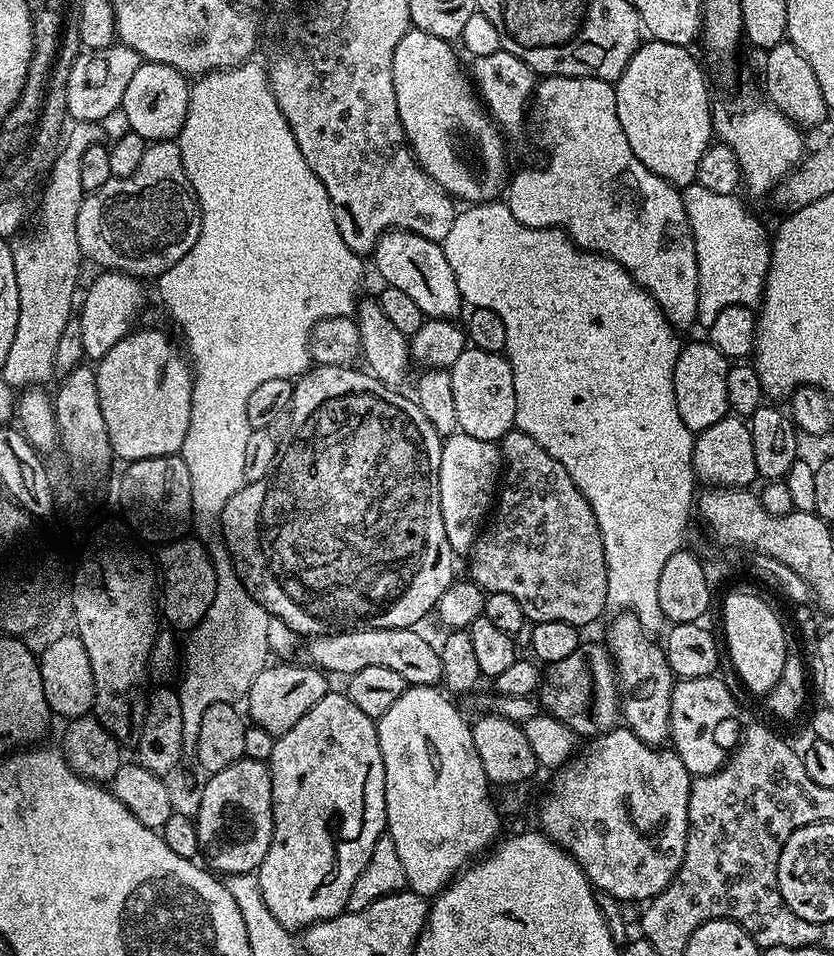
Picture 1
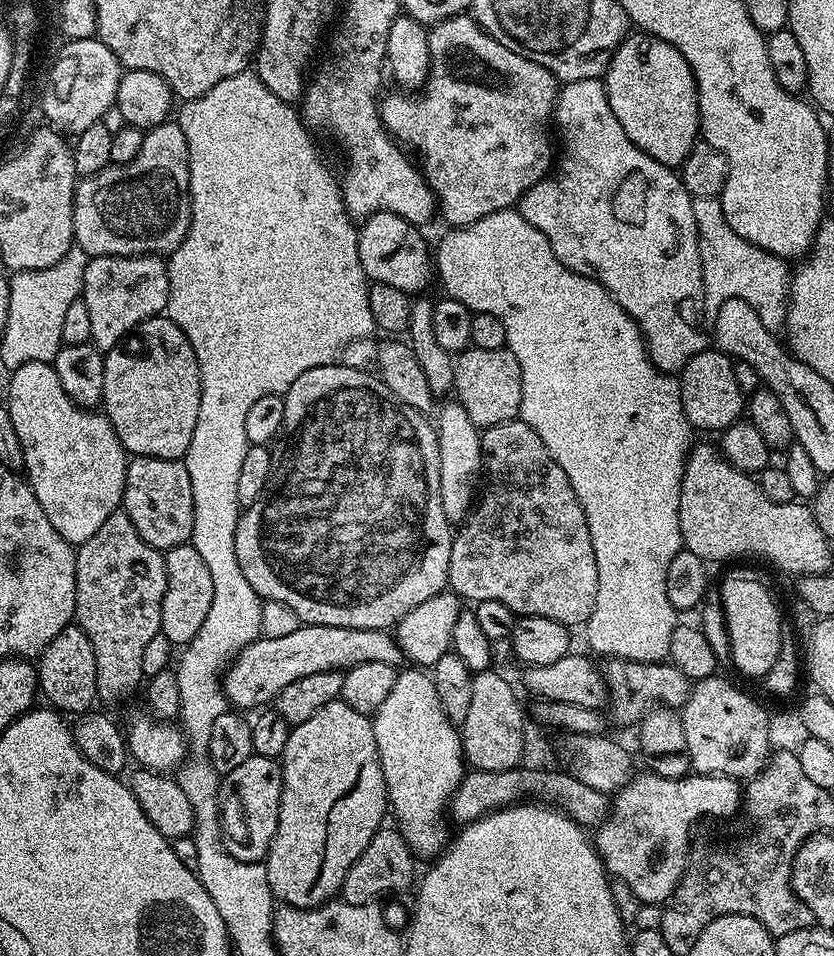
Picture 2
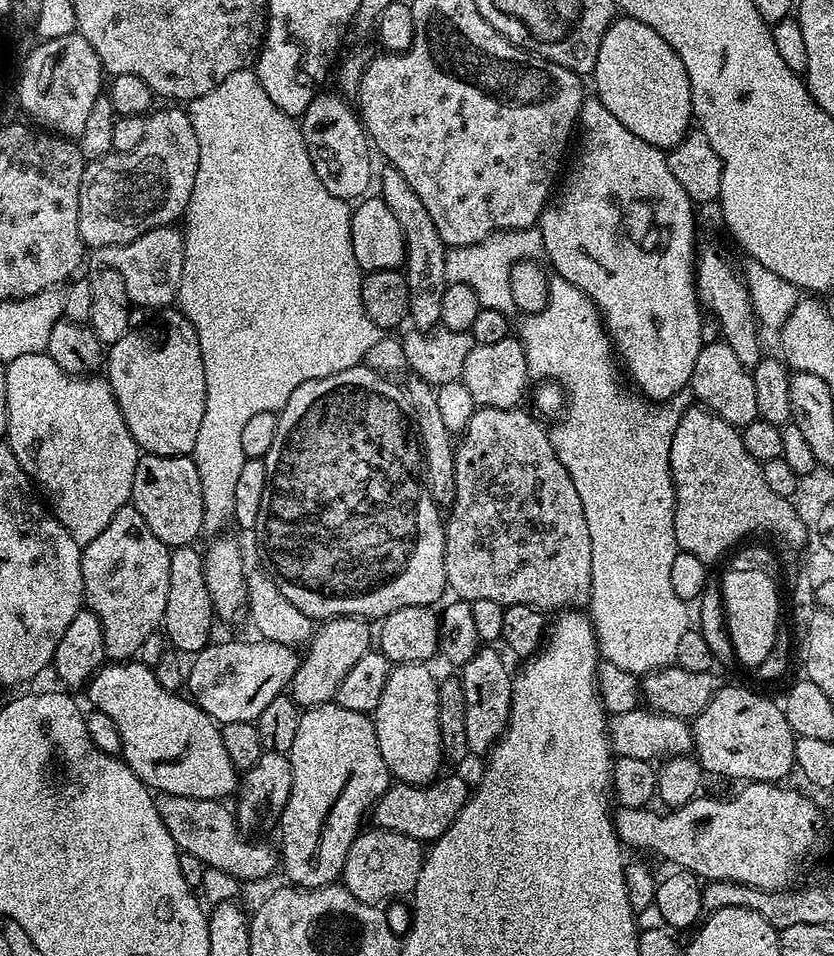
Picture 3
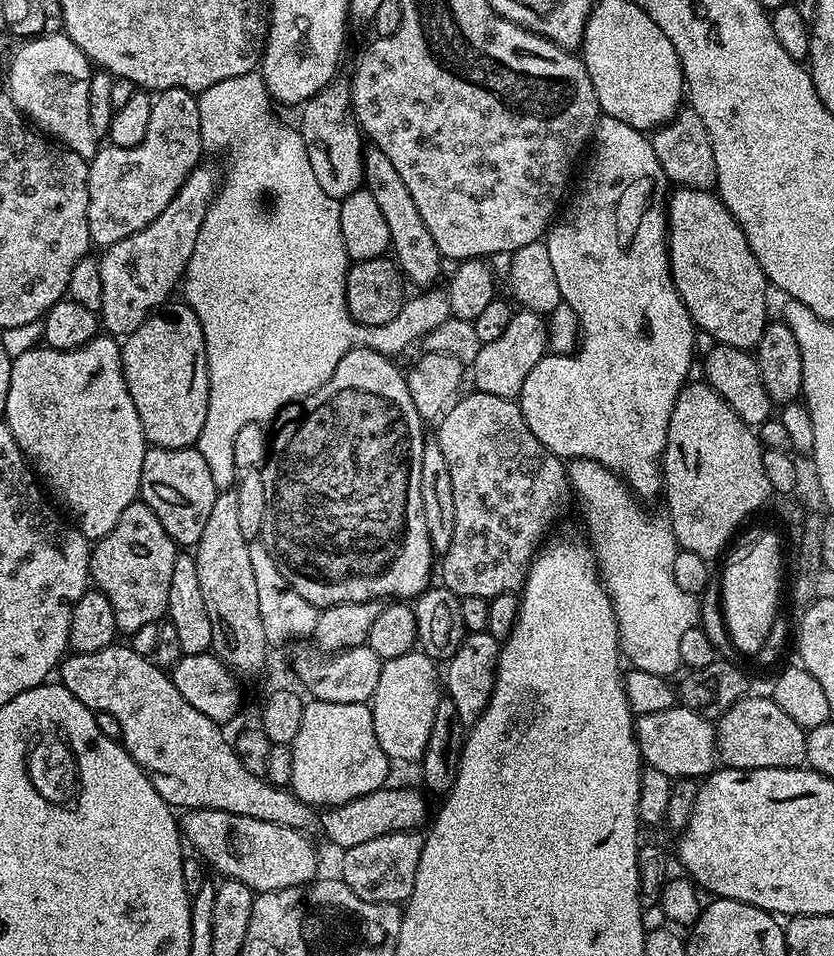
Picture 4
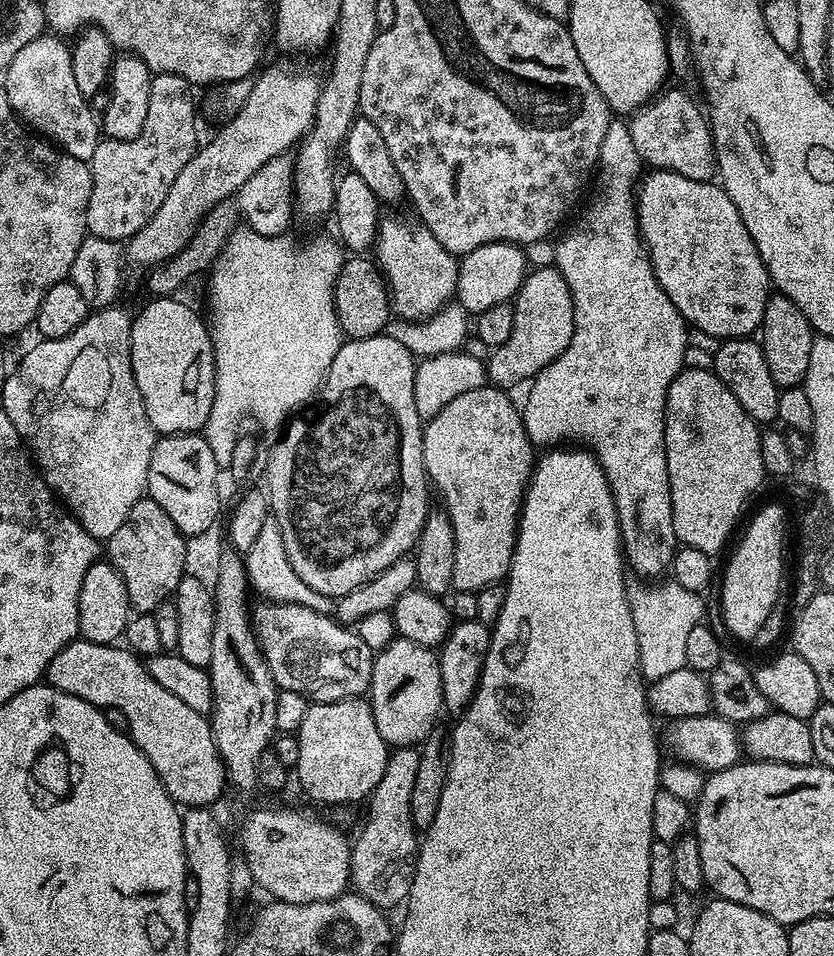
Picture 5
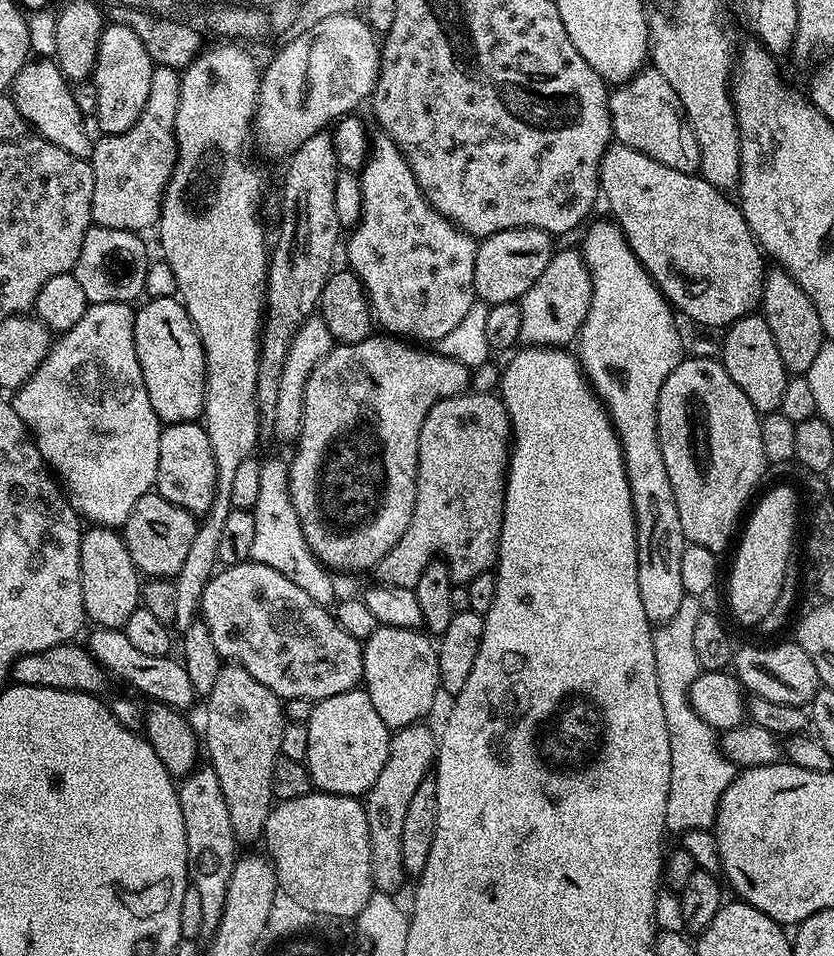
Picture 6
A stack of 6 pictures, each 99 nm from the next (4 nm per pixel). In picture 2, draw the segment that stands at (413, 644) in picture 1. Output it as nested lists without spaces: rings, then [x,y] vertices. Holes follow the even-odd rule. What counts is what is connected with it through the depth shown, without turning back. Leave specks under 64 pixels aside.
[[[301,623],[300,628],[294,630],[294,634],[285,634],[282,638],[264,636],[243,648],[228,665],[222,677],[222,687],[233,709],[256,710],[261,706],[271,705],[276,695],[298,678],[306,678],[319,672],[347,670],[362,662],[399,665],[401,660],[401,650],[391,631]]]

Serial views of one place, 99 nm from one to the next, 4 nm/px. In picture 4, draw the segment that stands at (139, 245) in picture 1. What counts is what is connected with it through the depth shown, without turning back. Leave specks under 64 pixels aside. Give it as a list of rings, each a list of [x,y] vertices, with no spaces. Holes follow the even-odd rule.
[[[185,88],[155,93],[146,138],[138,146],[107,147],[101,147],[88,166],[88,225],[96,246],[122,242],[122,238],[150,226],[201,163],[197,97]]]

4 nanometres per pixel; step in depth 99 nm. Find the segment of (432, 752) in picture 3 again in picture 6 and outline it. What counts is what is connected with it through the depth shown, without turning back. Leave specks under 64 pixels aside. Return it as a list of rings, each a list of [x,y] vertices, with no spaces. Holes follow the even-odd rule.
[[[376,627],[363,641],[363,687],[378,710],[378,718],[389,730],[421,723],[424,715],[436,704],[436,692],[441,691],[438,674],[437,645],[431,635],[414,628]]]

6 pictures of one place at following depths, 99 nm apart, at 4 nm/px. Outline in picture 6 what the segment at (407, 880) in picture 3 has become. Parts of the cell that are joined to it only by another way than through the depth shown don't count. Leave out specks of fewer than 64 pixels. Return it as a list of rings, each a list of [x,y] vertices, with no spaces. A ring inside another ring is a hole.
[[[427,723],[411,724],[395,729],[391,733],[390,754],[378,782],[366,794],[363,801],[366,810],[366,822],[370,826],[370,862],[372,863],[372,887],[377,892],[399,893],[406,881],[402,866],[402,822],[406,818],[406,809],[410,806],[410,797],[424,780],[429,779],[434,768],[438,736],[427,728]]]

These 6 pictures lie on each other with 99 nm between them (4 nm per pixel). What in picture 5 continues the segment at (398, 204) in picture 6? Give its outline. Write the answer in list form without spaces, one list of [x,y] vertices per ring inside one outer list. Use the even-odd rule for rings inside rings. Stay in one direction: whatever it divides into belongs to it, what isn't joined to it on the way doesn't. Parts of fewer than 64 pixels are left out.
[[[385,215],[376,231],[374,259],[388,284],[392,310],[399,319],[426,320],[455,297],[460,269],[457,257],[419,222],[411,224],[400,216]]]

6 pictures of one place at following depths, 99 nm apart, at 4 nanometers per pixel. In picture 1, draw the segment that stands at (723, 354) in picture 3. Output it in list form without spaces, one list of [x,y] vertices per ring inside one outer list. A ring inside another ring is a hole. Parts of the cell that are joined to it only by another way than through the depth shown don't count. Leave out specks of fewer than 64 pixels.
[[[700,338],[693,344],[681,347],[674,366],[674,398],[678,402],[678,414],[692,433],[698,433],[714,426],[724,416],[729,415],[727,400],[727,374],[730,367],[729,357],[724,356],[707,339]]]

